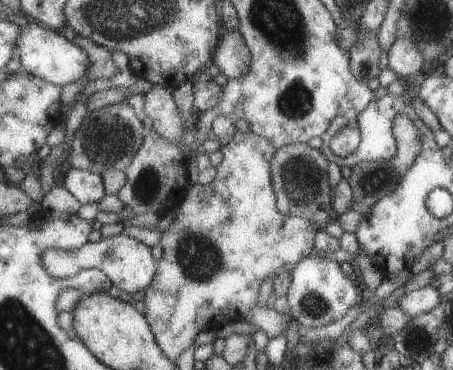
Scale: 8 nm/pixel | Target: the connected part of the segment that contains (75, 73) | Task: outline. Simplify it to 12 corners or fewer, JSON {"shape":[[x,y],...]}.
{"shape":[[31,19],[20,70],[58,86],[92,66],[82,46]]}

